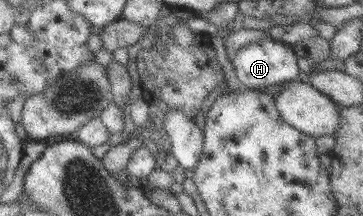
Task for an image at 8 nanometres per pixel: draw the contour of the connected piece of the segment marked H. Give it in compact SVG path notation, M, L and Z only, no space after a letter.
M269 37L243 45L230 62L242 87L247 90L272 90L278 84L294 80L301 72L295 54L290 44Z

